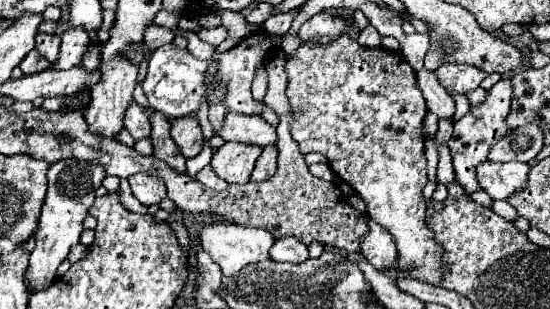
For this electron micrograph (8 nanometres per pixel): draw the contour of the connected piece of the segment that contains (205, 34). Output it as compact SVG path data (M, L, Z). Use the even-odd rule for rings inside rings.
M223 26L215 27L215 29L201 29L199 33L197 33L203 41L207 41L207 43L211 43L211 45L221 45L219 41L225 41L225 37L227 37L227 31L223 29ZM219 31L223 31L223 37L219 39Z

